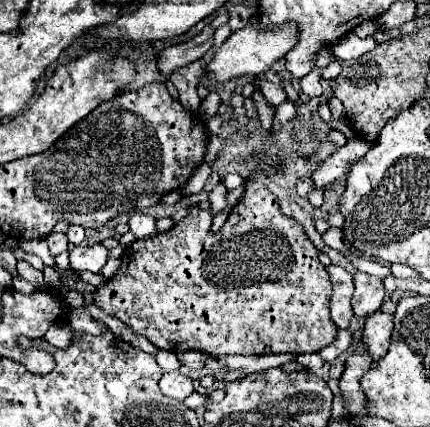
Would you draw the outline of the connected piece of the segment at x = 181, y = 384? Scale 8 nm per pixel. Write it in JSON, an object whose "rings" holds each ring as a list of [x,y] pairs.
{"rings":[[[172,370],[172,372],[166,372],[160,378],[160,390],[168,398],[174,398],[174,400],[182,402],[186,396],[190,396],[194,392],[194,386],[192,386],[190,376],[186,376],[186,374],[178,372],[178,370]]]}

